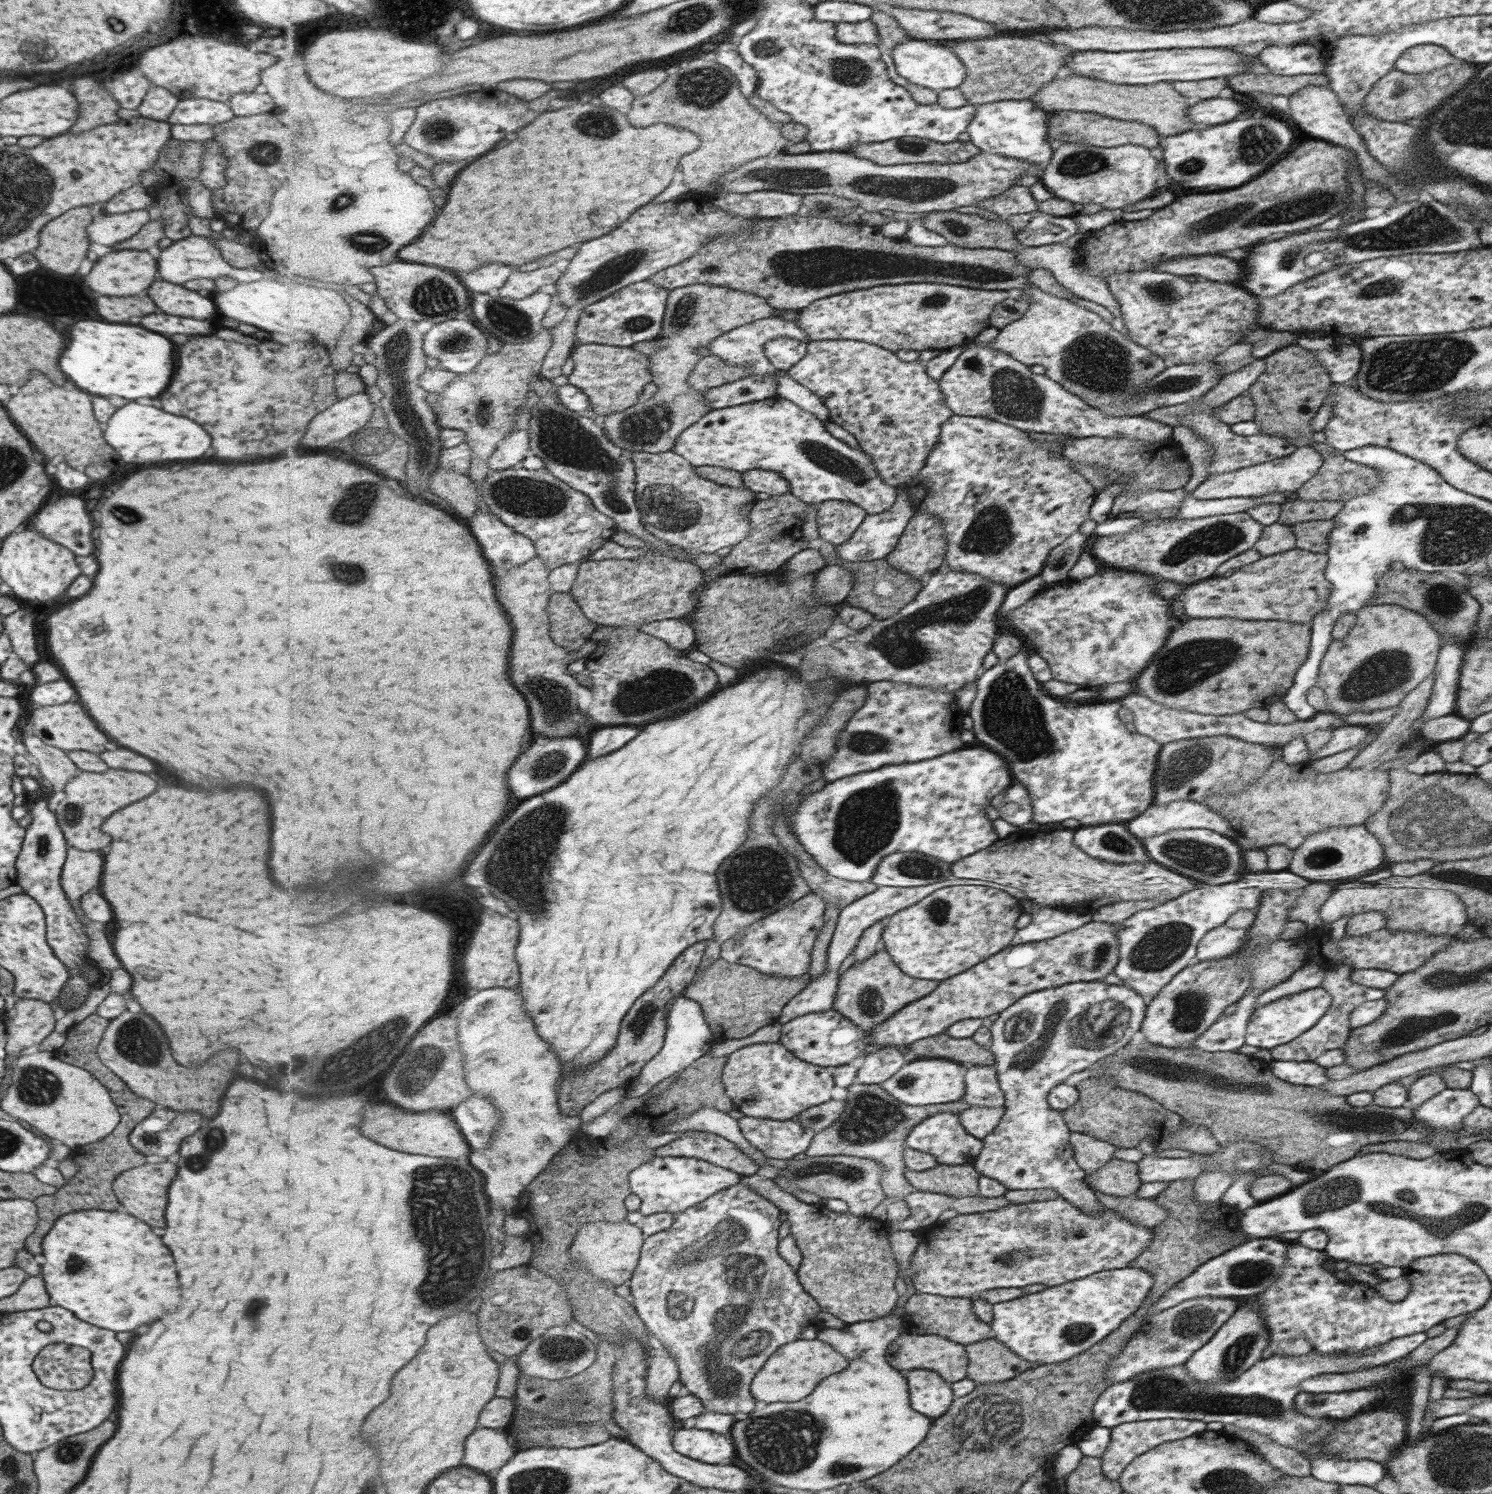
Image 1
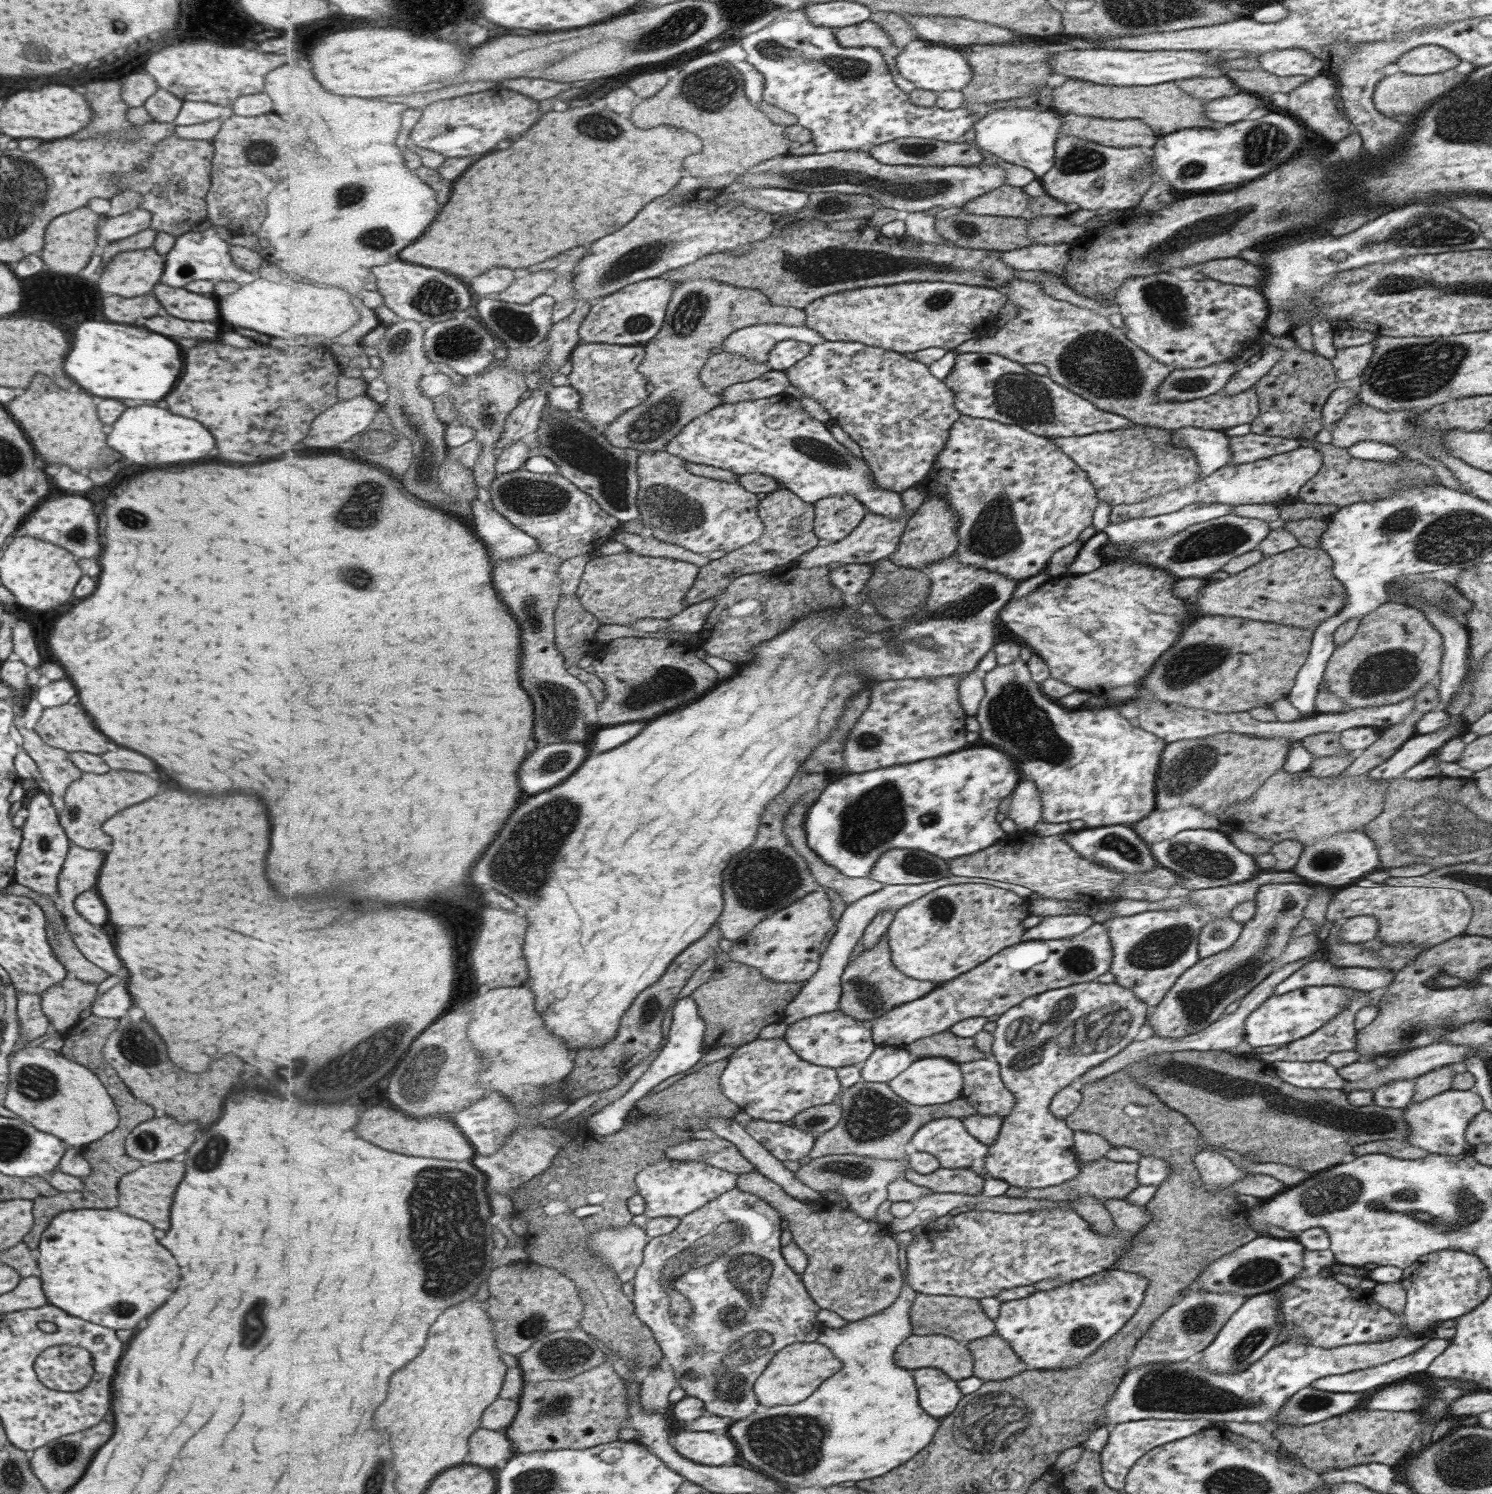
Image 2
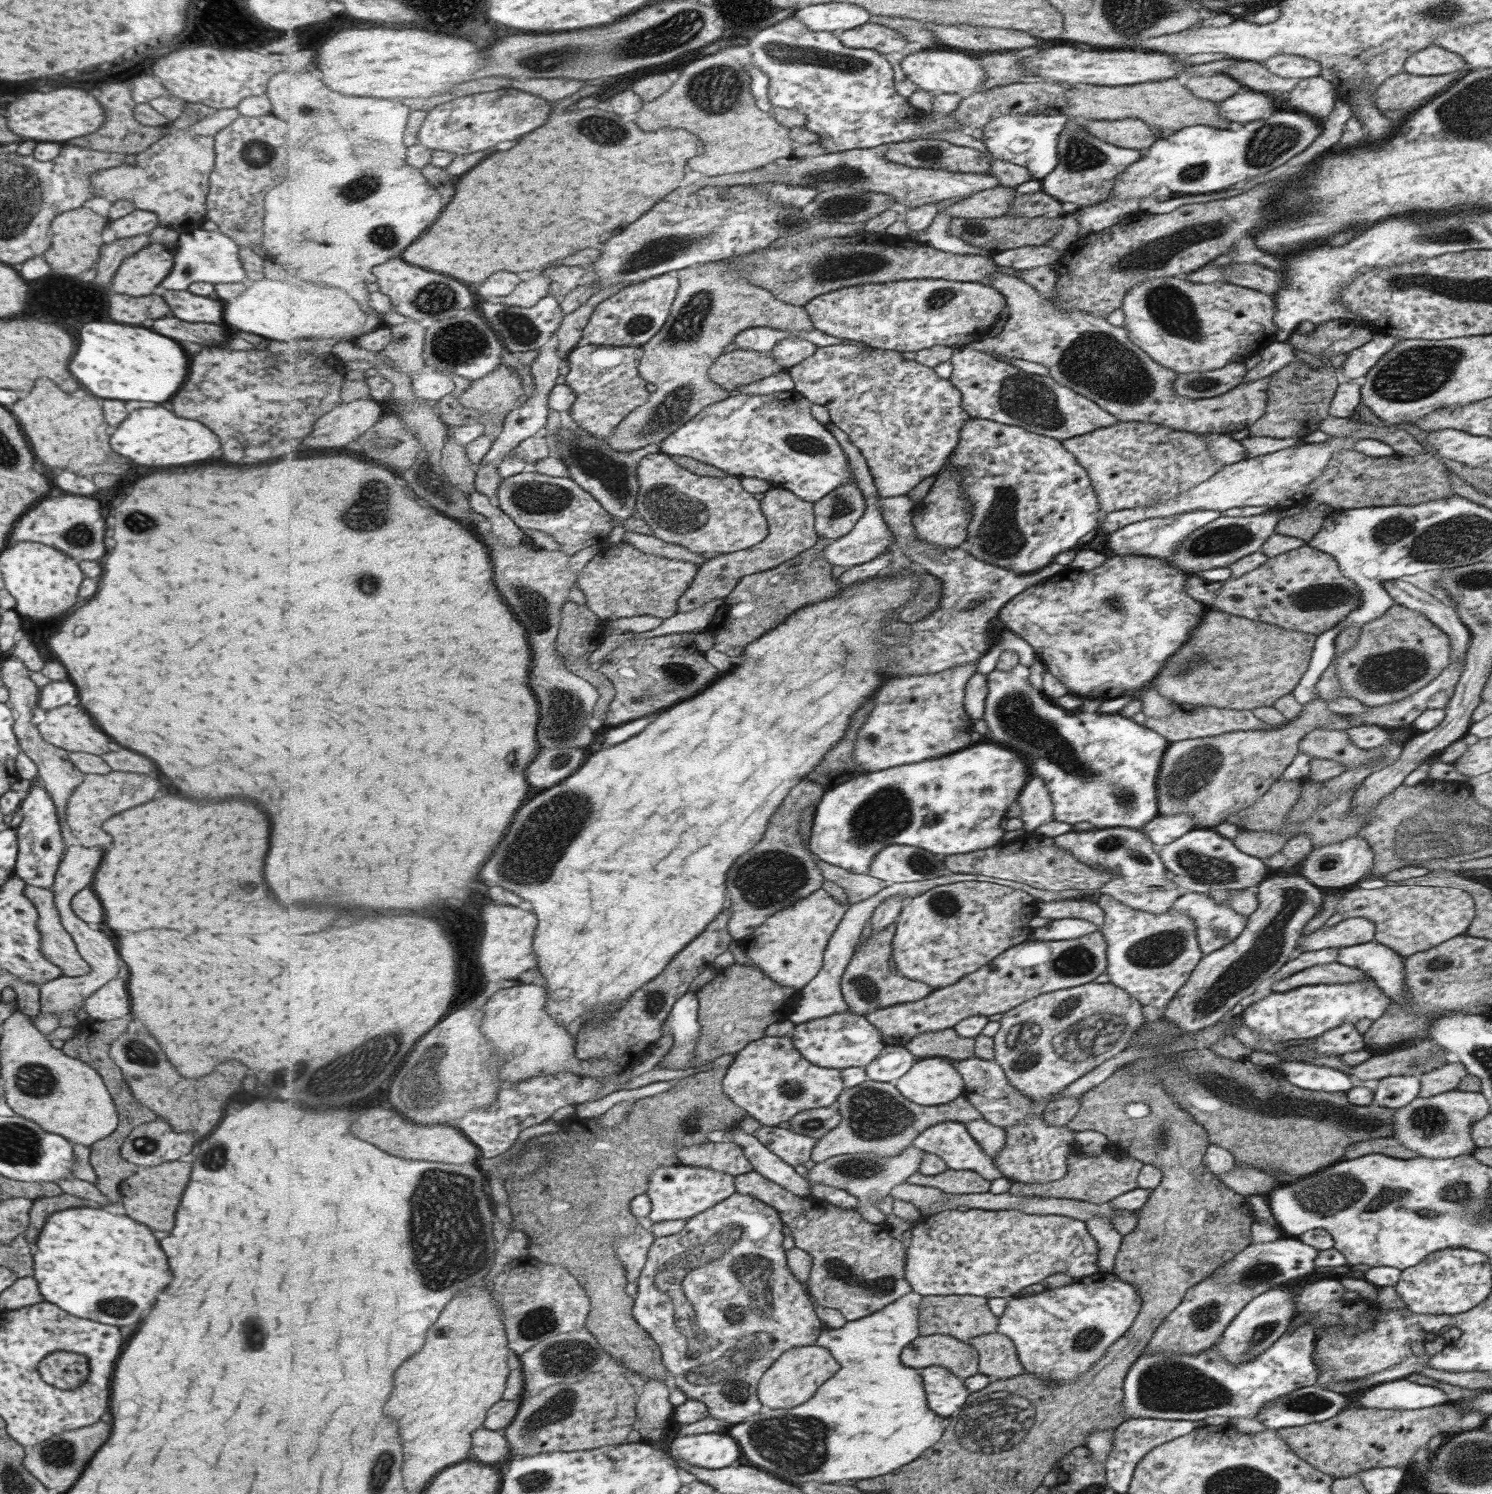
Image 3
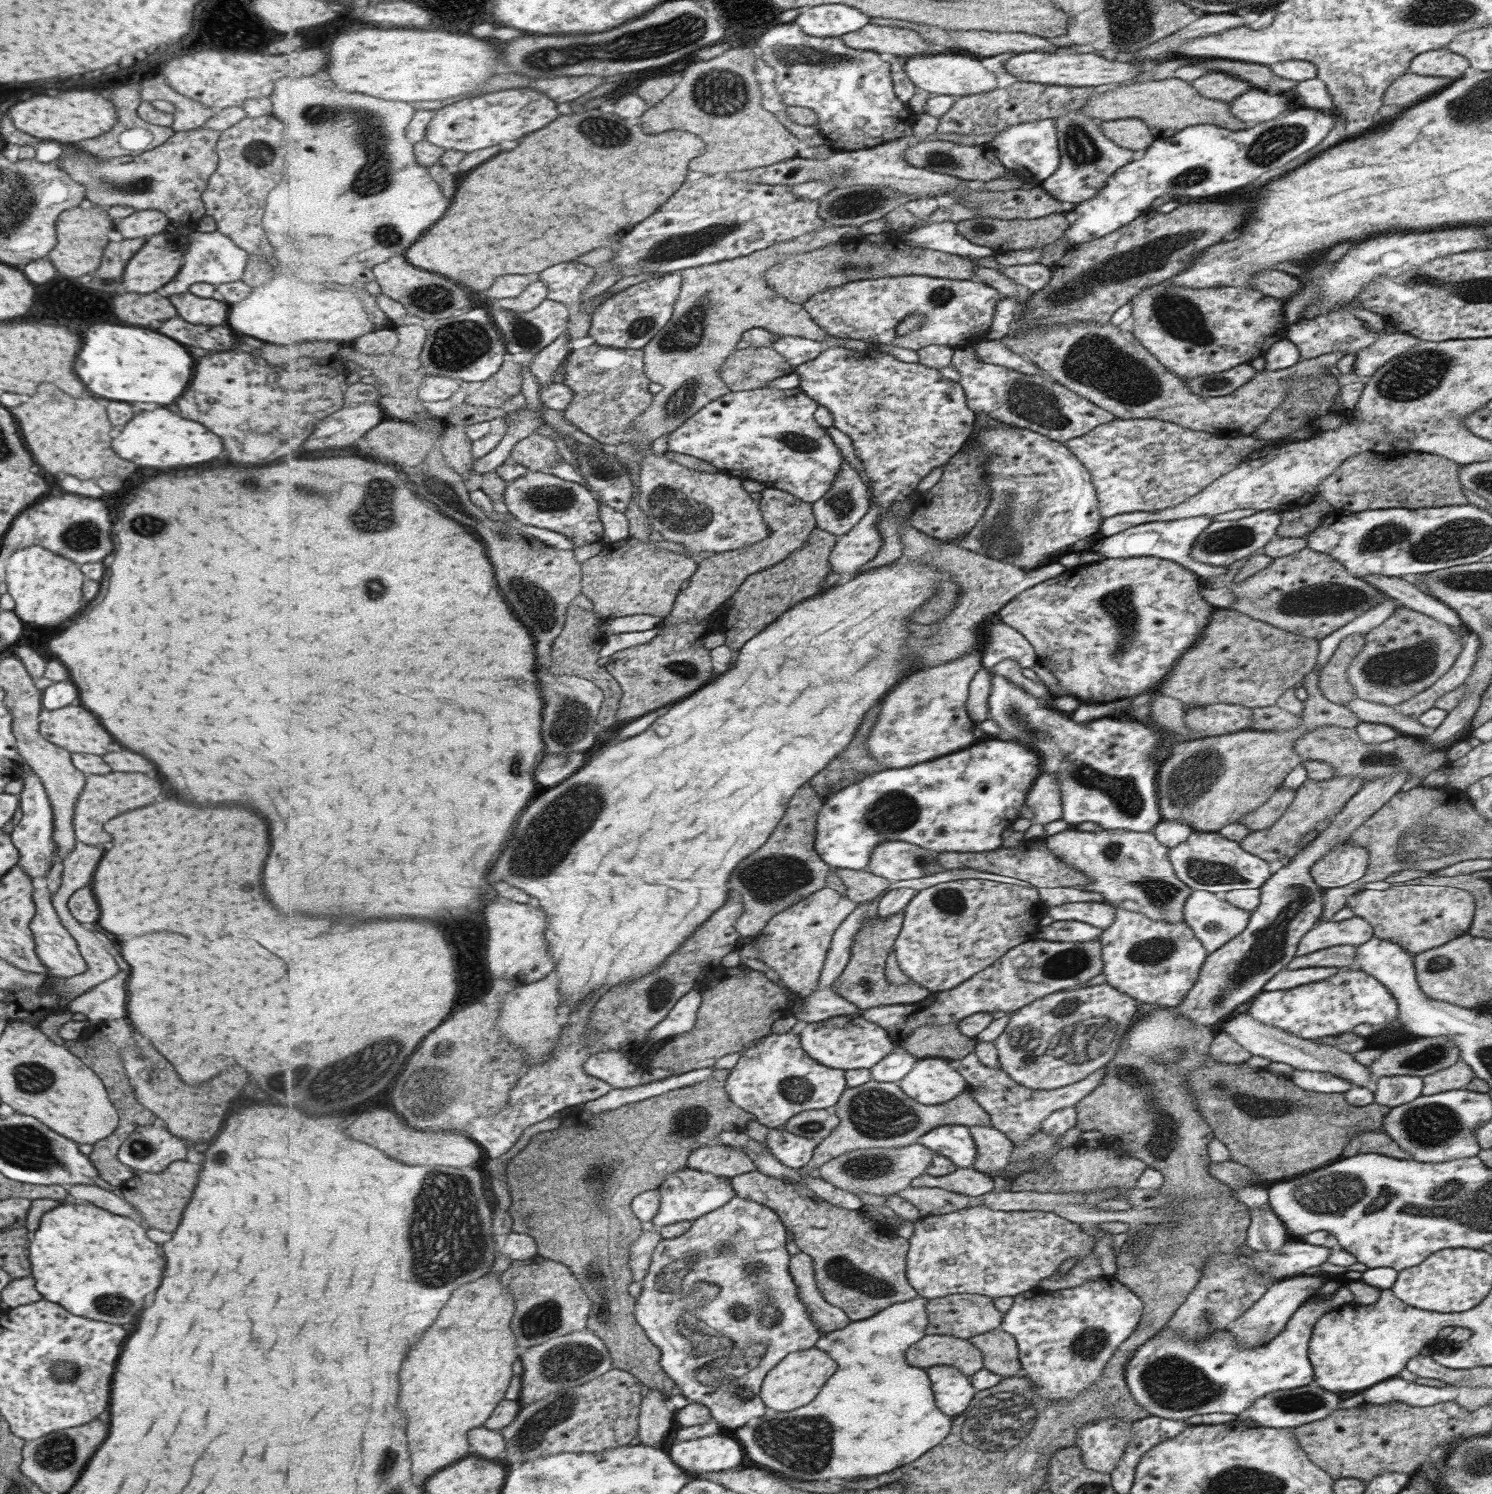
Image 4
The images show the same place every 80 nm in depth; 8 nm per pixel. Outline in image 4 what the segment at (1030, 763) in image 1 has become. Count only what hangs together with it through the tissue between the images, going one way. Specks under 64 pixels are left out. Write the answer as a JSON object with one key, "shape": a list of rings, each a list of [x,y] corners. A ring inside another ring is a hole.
{"shape":[[[992,674],[988,719],[994,720],[1000,728],[997,738],[1025,744],[1041,754],[1041,770],[1054,774],[1060,784],[1061,819],[1070,827],[1080,822],[1094,822],[1103,830],[1151,832],[1159,823],[1159,810],[1155,804],[1159,733],[1129,717],[1121,720],[1099,718],[1087,724],[1075,724],[1061,712],[1037,706],[1033,697],[1023,688],[1013,686],[1013,681]]]}

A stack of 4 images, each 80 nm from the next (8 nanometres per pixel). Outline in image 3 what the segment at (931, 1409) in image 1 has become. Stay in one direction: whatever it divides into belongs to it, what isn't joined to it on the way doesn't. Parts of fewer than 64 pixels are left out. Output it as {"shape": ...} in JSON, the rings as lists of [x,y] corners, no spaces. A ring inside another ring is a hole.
{"shape":[[[941,1365],[925,1368],[923,1376],[929,1404],[933,1404],[933,1410],[942,1417],[959,1414],[972,1395],[964,1379]]]}

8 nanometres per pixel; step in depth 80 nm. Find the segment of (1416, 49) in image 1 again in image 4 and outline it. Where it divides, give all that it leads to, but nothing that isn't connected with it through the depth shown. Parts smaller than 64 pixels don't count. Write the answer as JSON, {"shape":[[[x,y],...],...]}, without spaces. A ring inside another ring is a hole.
{"shape":[[[1438,48],[1417,55],[1412,59],[1407,72],[1412,75],[1443,76],[1456,80],[1463,76],[1463,70],[1470,65],[1464,56],[1451,52],[1447,48]]]}

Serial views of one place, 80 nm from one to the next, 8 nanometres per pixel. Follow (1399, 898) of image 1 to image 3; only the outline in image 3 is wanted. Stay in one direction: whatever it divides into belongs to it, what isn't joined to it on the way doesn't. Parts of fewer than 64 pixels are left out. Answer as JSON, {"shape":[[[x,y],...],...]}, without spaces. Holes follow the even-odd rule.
{"shape":[[[1354,885],[1342,894],[1333,914],[1341,914],[1344,919],[1361,917],[1371,920],[1375,925],[1374,941],[1387,945],[1405,958],[1465,933],[1473,918],[1473,909],[1473,899],[1458,888],[1385,885],[1361,889]]]}

